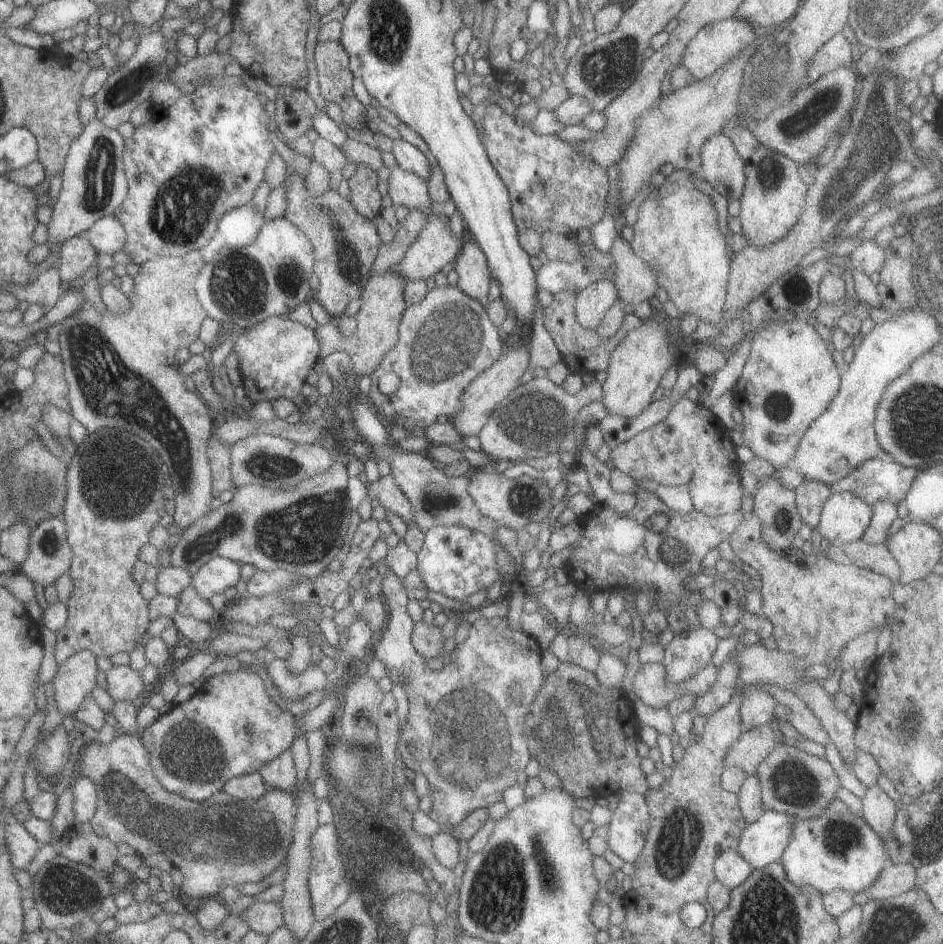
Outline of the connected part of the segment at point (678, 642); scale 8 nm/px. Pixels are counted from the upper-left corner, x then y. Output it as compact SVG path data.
M701 625L675 633L664 646L664 655L660 662L666 681L676 684L707 666L718 640L712 630Z

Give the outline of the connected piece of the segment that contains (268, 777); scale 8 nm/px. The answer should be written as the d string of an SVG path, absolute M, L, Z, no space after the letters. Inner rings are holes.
M285 749L280 755L273 758L273 760L262 764L257 772L267 788L292 791L297 784L296 769L288 749Z

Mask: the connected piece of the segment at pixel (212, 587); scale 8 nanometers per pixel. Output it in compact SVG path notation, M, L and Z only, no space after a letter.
M213 557L191 575L190 584L198 595L208 601L211 596L236 584L239 580L239 566L232 560Z

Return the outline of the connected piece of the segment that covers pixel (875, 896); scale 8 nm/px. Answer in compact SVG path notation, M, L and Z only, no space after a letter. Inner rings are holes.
M892 863L884 866L878 877L863 890L871 901L880 901L900 895L914 888L915 868L909 863Z

